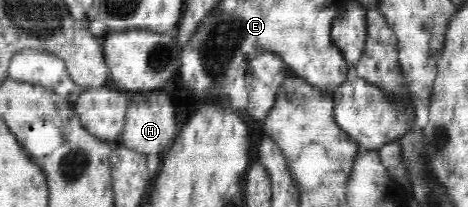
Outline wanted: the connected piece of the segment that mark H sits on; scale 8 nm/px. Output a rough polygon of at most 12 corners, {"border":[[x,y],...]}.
{"border":[[171,97],[130,101],[123,145],[163,156],[178,129]]}

